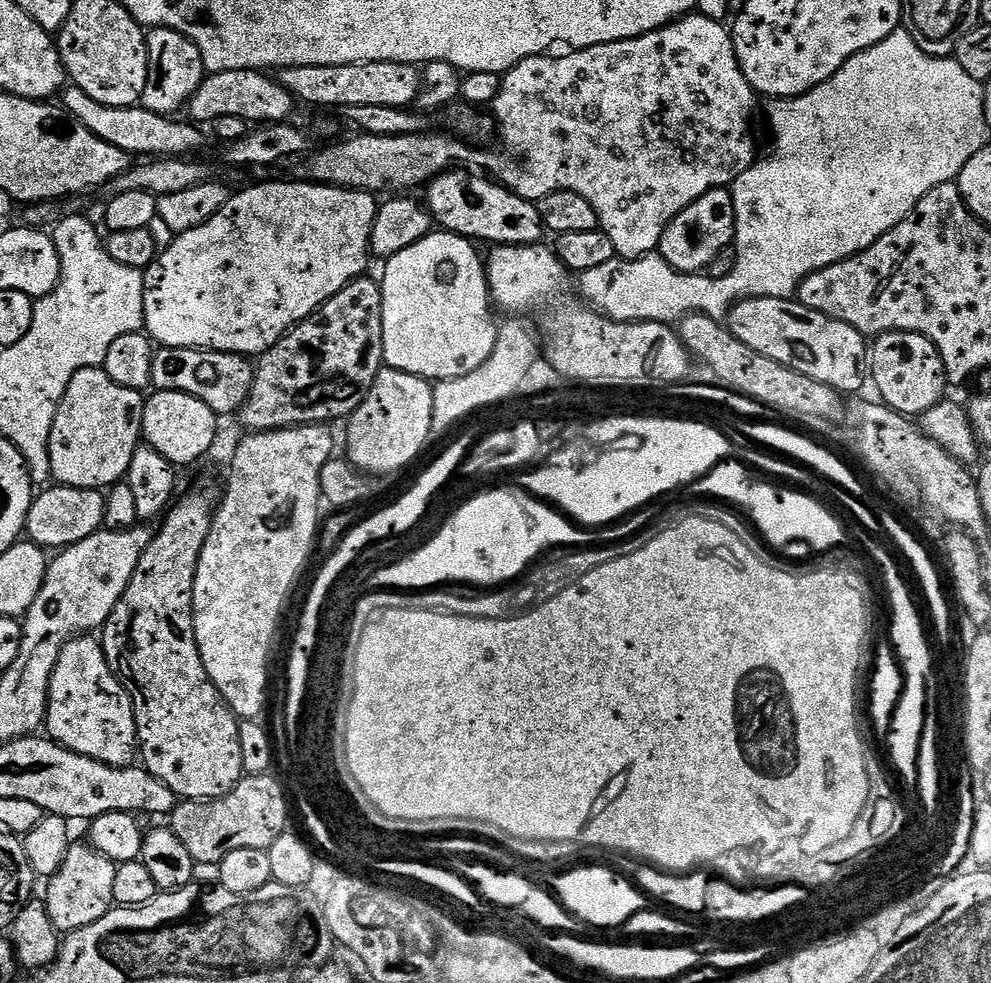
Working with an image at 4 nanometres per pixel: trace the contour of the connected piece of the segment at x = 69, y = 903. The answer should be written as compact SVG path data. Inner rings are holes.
M88 842L69 843L62 866L47 881L46 911L57 932L67 934L98 922L114 906L114 874L118 864Z

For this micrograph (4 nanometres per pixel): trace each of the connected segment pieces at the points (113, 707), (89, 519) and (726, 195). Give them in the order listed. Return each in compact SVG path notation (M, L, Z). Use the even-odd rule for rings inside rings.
M95 635L74 636L62 646L62 654L54 666L54 674L48 687L48 714L46 732L56 743L86 758L94 758L115 768L126 768L133 763L132 755L138 752L136 719L128 688L115 676L104 653L103 643Z
M48 486L35 497L30 506L26 536L31 543L45 550L63 550L69 544L82 542L90 534L104 528L105 493L95 488Z
M715 188L702 194L702 198L686 206L678 218L668 223L668 229L660 239L658 254L681 274L700 274L708 269L722 250L733 246L735 238L736 215L731 191L728 188Z

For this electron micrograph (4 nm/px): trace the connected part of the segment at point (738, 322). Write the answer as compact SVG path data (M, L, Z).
M750 298L739 300L728 311L726 326L738 342L746 342L750 350L758 350L760 356L774 358L774 362L782 362L782 366L790 366L798 370L798 374L806 374L806 378L814 378L814 382L822 382L830 386L836 393L856 392L866 384L866 373L870 368L869 341L854 326L841 320L830 318L818 310L810 310L801 304L799 299L789 298Z

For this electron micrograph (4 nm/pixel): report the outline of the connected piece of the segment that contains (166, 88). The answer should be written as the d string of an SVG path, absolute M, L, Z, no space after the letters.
M153 28L147 33L148 41L148 77L146 90L142 90L140 104L154 114L175 117L176 112L185 107L192 95L200 89L201 82L206 79L202 54L190 38L186 38L178 30L169 28Z

